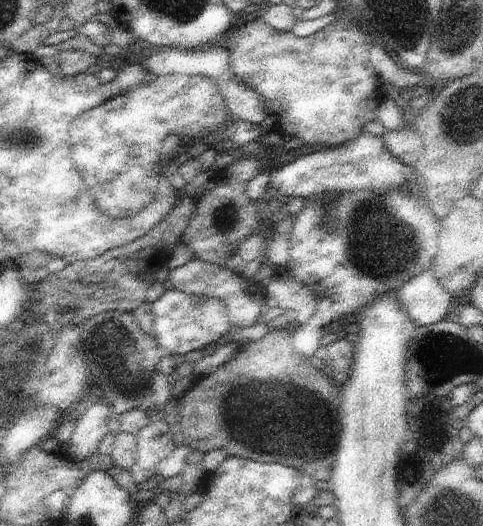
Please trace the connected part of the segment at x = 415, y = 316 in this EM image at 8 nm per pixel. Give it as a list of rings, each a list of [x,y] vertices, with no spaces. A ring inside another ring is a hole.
[[[433,267],[416,277],[410,277],[397,296],[416,327],[434,328],[443,323],[452,316],[450,308],[455,304],[453,295],[436,279]]]

